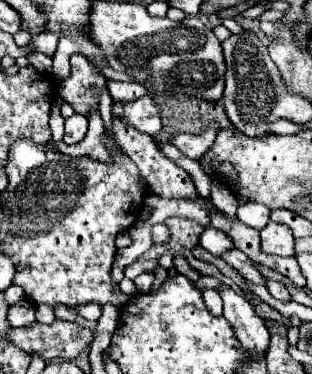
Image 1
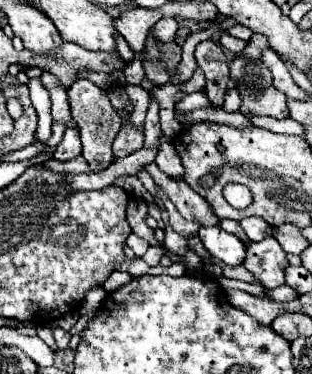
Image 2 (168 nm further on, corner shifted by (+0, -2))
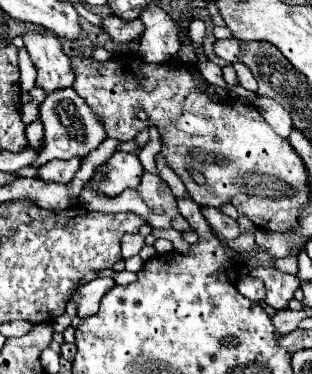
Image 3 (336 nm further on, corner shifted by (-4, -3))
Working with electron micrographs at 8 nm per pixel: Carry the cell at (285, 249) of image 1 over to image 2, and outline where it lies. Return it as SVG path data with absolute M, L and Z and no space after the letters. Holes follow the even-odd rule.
M266 237L258 243L250 243L246 251L244 267L264 283L266 289L284 285L284 267L288 267L286 253L274 237Z

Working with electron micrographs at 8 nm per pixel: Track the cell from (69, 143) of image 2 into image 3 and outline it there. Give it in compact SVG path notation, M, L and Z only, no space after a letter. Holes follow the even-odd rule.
M70 158L64 162L48 162L38 170L40 180L44 182L58 182L58 184L66 184L74 178L74 174L80 168L80 158Z

